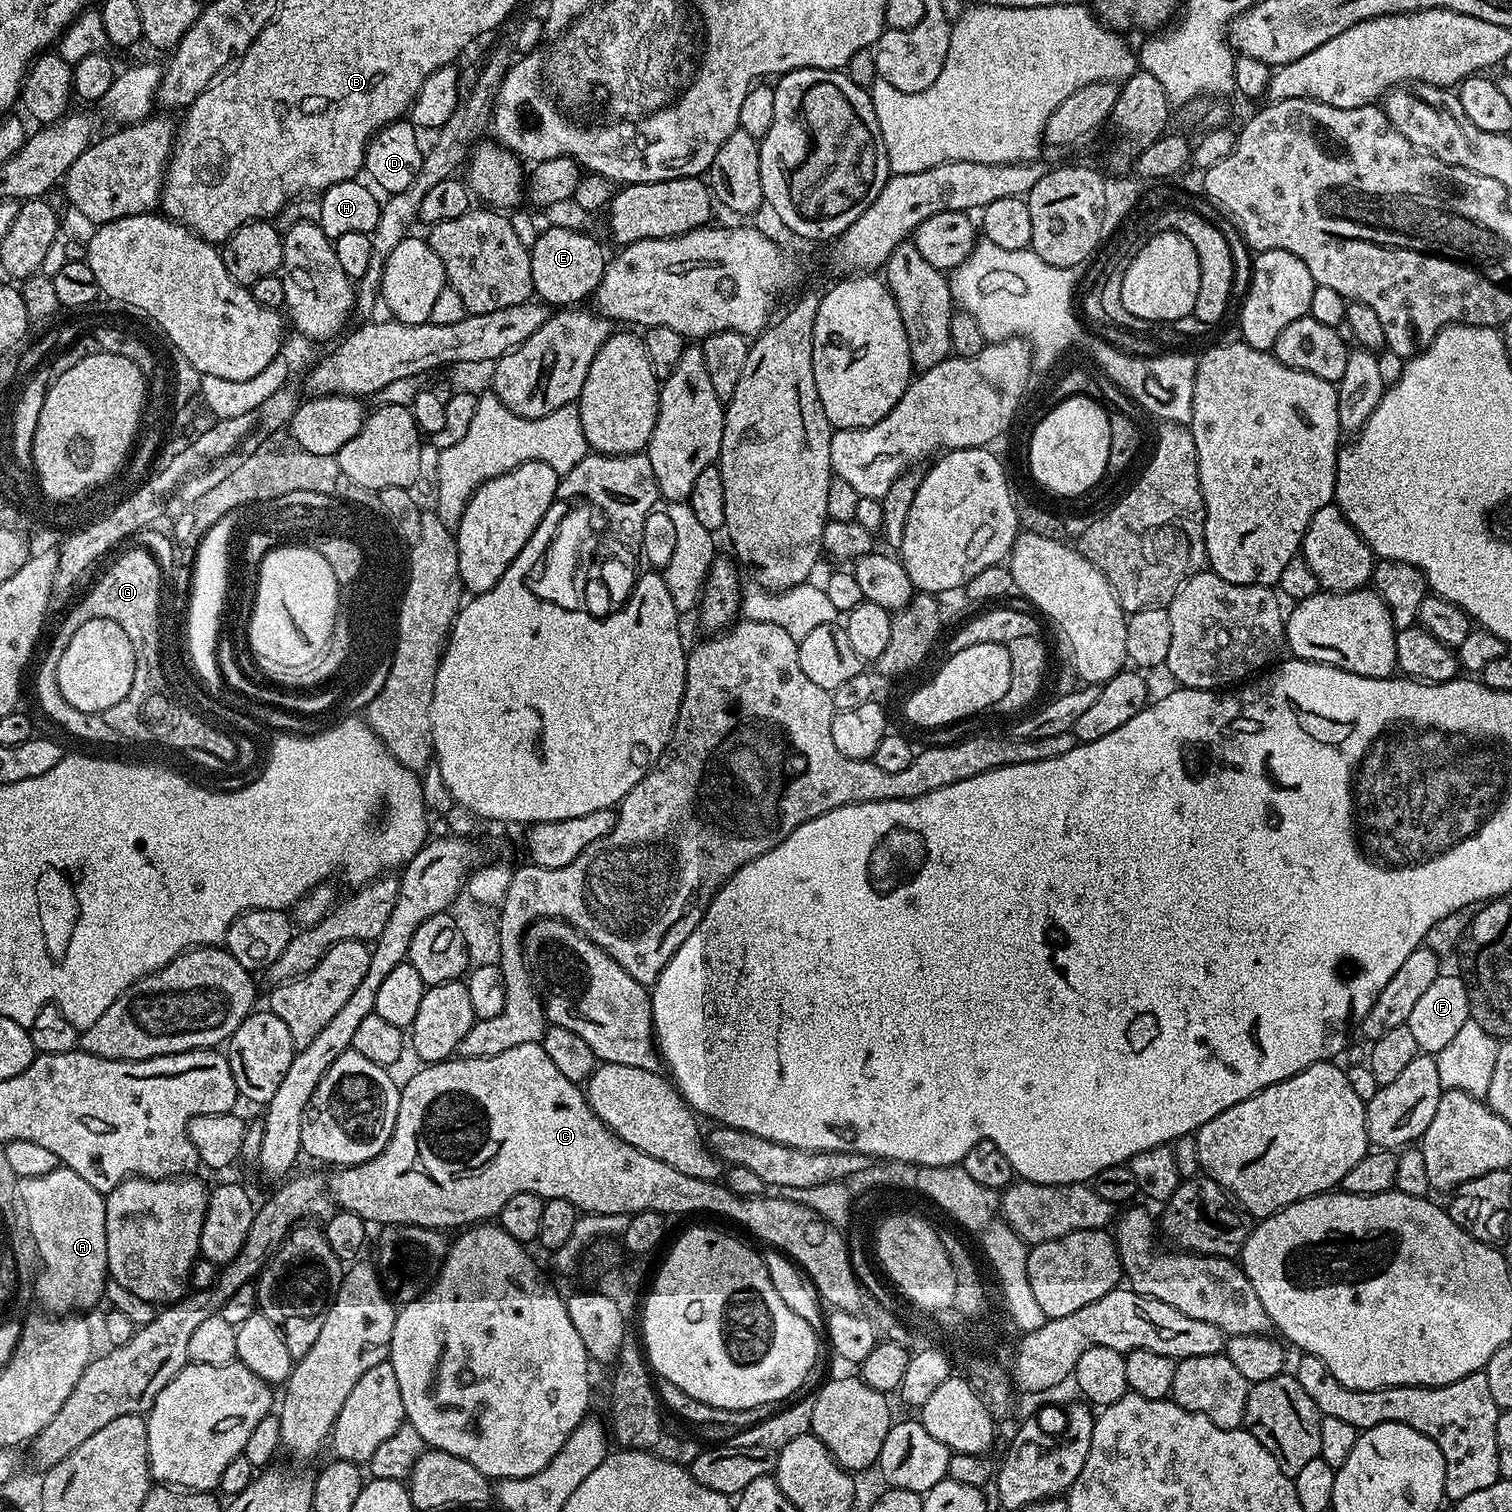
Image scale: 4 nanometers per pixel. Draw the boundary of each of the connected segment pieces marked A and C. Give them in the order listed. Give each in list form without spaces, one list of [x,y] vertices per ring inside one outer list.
[[[63,1166],[50,1170],[50,1174],[42,1174],[42,1178],[26,1178],[19,1181],[19,1195],[21,1201],[24,1201],[27,1207],[27,1217],[29,1218],[29,1232],[32,1235],[34,1242],[37,1244],[37,1254],[42,1255],[47,1264],[47,1272],[44,1275],[44,1280],[40,1280],[40,1295],[35,1298],[41,1305],[44,1305],[43,1311],[48,1314],[76,1314],[80,1308],[92,1308],[106,1292],[106,1281],[109,1279],[108,1271],[108,1255],[106,1254],[106,1210],[104,1202],[106,1199],[105,1193],[94,1190],[94,1186],[90,1186],[90,1182],[86,1182],[86,1178],[78,1178],[78,1174],[74,1174],[74,1170]]]
[[[543,1043],[523,1044],[510,1050],[502,1050],[500,1056],[466,1056],[463,1058],[440,1060],[438,1064],[424,1064],[409,1078],[400,1088],[400,1101],[398,1102],[398,1118],[394,1126],[394,1134],[390,1134],[390,1142],[386,1142],[384,1149],[372,1160],[361,1164],[349,1164],[339,1169],[340,1176],[332,1180],[330,1184],[330,1195],[332,1201],[343,1211],[353,1212],[365,1222],[376,1223],[376,1226],[387,1226],[390,1224],[413,1224],[423,1228],[434,1228],[437,1230],[449,1230],[448,1228],[463,1229],[465,1226],[475,1226],[481,1222],[491,1221],[499,1217],[502,1206],[506,1201],[514,1198],[514,1194],[538,1194],[546,1200],[562,1198],[570,1202],[581,1213],[592,1213],[594,1215],[622,1215],[628,1216],[634,1212],[659,1212],[680,1216],[683,1212],[713,1212],[716,1216],[725,1216],[744,1228],[749,1228],[760,1240],[765,1240],[773,1249],[785,1254],[801,1272],[808,1278],[811,1285],[821,1301],[829,1309],[838,1312],[861,1311],[860,1303],[866,1300],[859,1280],[856,1278],[856,1271],[852,1269],[849,1254],[849,1241],[845,1233],[837,1225],[829,1223],[816,1212],[810,1210],[806,1205],[799,1204],[788,1199],[784,1194],[765,1194],[762,1196],[742,1197],[734,1194],[723,1183],[715,1180],[703,1180],[702,1178],[690,1178],[690,1174],[682,1174],[682,1170],[674,1170],[666,1162],[658,1162],[658,1158],[650,1158],[650,1154],[642,1154],[634,1146],[622,1142],[611,1130],[599,1120],[594,1110],[588,1105],[588,1097],[581,1085],[570,1082],[554,1066],[554,1062],[546,1055]]]

